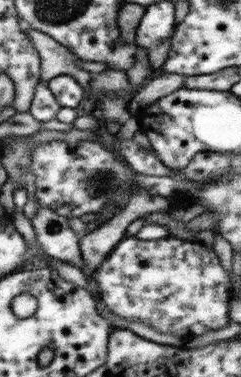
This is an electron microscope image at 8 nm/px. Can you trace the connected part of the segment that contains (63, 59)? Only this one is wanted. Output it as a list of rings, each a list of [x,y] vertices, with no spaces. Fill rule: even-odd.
[[[22,18],[21,28],[33,40],[33,47],[39,53],[40,83],[48,82],[56,76],[67,75],[72,76],[84,88],[90,86],[93,74],[77,65],[78,56],[71,49],[59,44],[48,34],[31,28],[30,24]]]

